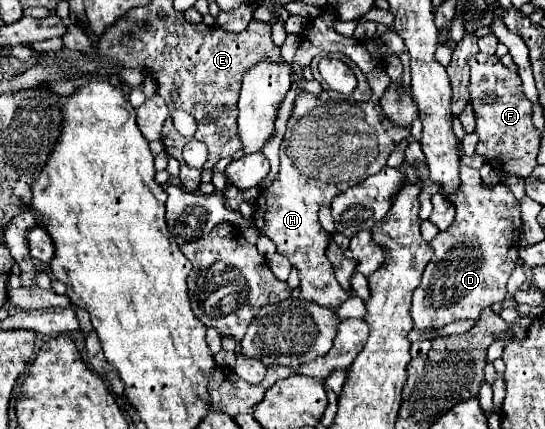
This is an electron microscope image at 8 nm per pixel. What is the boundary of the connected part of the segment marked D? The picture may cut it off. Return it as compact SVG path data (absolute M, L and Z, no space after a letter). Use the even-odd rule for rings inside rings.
M462 165L460 179L462 189L452 197L456 219L430 241L434 257L412 297L412 321L418 331L440 329L456 321L478 321L480 311L504 301L506 281L516 269L522 227L520 201L504 183L486 187L478 169Z

